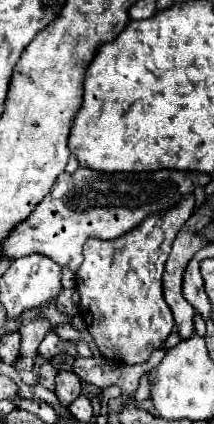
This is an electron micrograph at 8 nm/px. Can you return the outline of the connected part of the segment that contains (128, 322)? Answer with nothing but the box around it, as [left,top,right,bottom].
[76,195,194,365]

